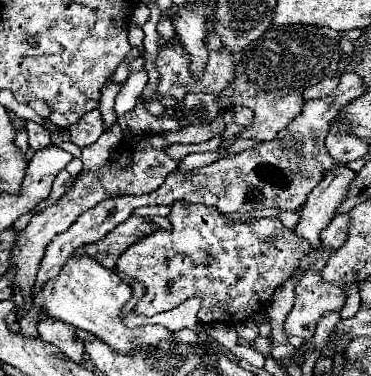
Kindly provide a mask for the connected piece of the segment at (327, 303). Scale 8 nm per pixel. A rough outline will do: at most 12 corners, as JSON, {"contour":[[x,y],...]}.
{"contour":[[308,269],[296,285],[286,335],[310,339],[346,293]]}

